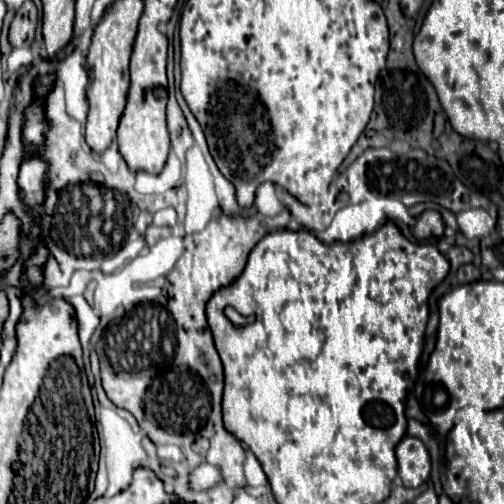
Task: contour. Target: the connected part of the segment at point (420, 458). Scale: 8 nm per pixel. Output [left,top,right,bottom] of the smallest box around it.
[395,436,431,488]

